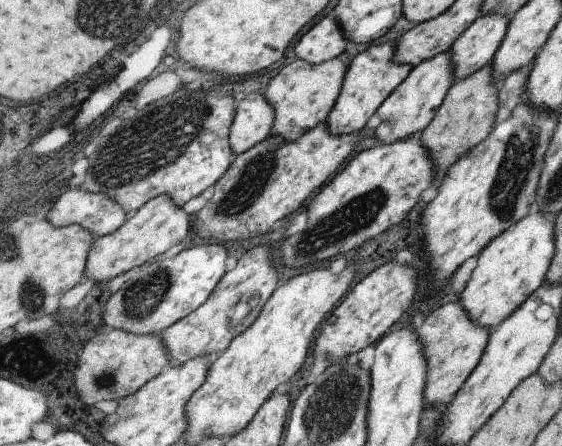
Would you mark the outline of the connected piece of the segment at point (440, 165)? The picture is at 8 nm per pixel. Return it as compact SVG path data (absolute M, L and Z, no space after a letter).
M489 64L480 68L474 75L455 81L433 122L420 134L436 172L443 177L447 175L450 167L465 159L480 142L483 142L494 127L498 87L490 82L491 73L492 68Z

